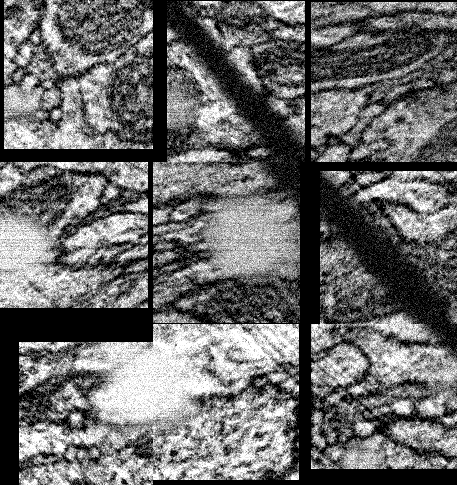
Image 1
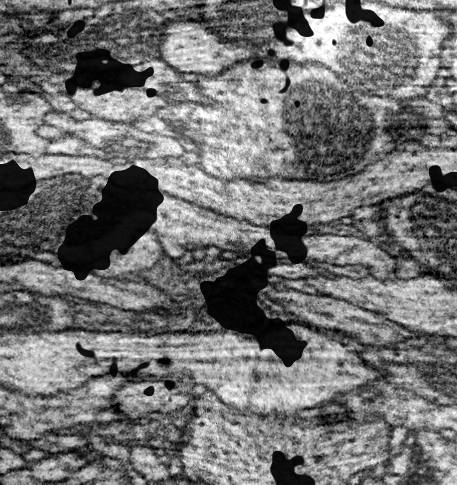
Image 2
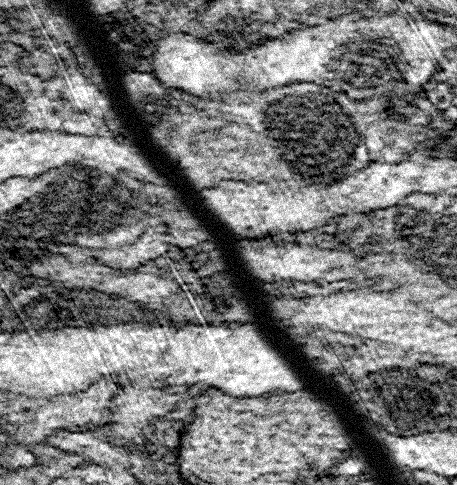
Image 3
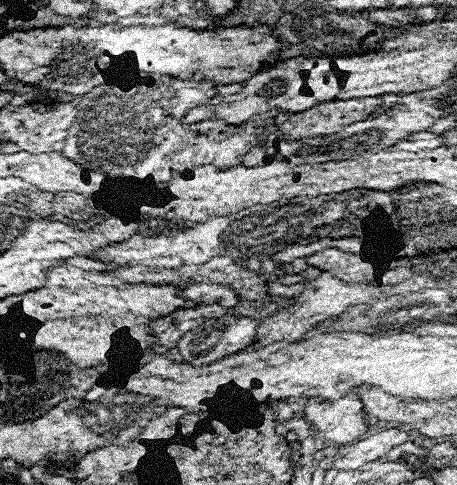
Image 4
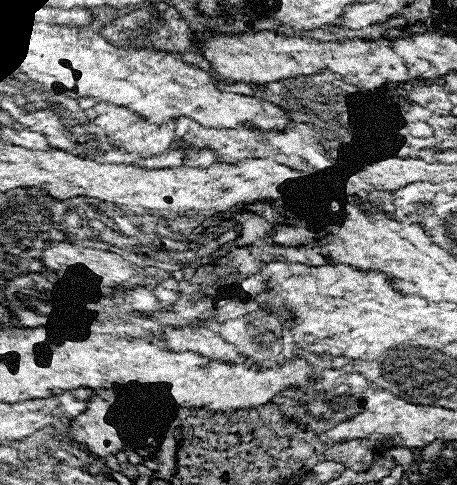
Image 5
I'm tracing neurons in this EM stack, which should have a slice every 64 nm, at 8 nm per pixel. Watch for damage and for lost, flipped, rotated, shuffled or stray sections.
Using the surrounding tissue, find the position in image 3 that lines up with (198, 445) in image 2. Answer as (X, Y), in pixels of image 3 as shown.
(197, 444)

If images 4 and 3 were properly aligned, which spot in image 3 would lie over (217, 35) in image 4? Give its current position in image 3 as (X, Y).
(223, 52)

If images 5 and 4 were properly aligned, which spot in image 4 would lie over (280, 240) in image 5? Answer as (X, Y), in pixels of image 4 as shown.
(184, 259)

